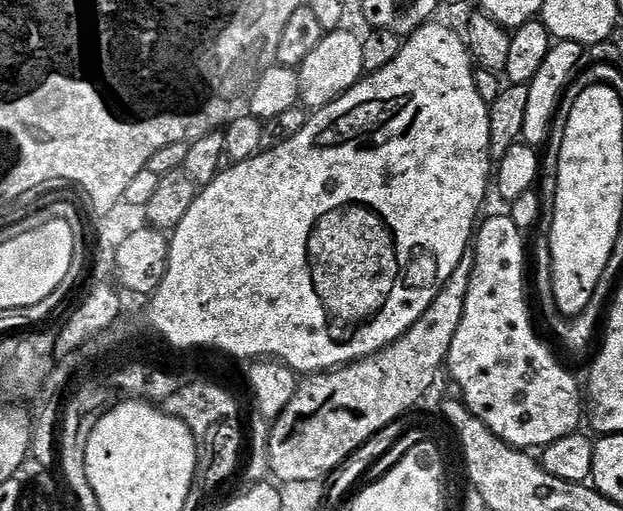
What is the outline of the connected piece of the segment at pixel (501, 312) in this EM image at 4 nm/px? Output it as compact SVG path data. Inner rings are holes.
M508 215L501 217L489 217L480 222L479 228L475 233L475 244L471 252L475 255L475 265L471 271L471 285L467 287L467 303L463 307L463 320L459 322L459 331L455 331L455 340L451 343L449 360L447 362L447 373L453 376L455 384L461 388L460 396L463 402L478 417L482 423L488 427L493 434L499 439L503 439L508 445L514 445L516 449L526 451L542 451L556 440L563 439L564 436L571 436L578 432L583 425L583 385L577 382L577 377L568 369L567 366L561 365L561 361L555 354L549 350L549 345L543 338L537 334L537 329L533 326L535 322L534 314L531 312L531 297L527 292L527 241L525 245L526 234Z

